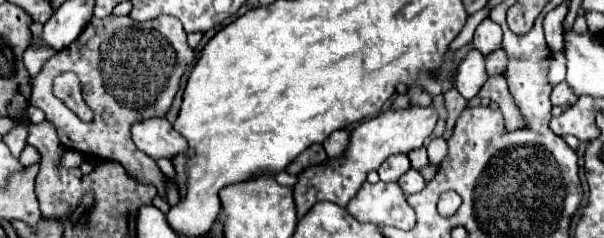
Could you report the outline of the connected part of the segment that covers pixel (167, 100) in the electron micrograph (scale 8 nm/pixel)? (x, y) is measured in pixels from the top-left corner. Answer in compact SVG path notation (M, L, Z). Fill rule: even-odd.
M92 16L82 34L64 50L52 54L42 66L32 86L30 104L44 110L46 120L58 130L64 148L76 150L90 158L116 160L126 172L136 176L138 182L154 184L158 194L166 198L164 174L156 162L140 152L132 138L130 128L138 120L150 116L166 116L178 88L180 78L194 60L194 50L186 42L182 22L172 16L160 16L148 22L136 22L130 16ZM62 72L76 72L82 84L82 98L94 110L92 122L82 122L70 108L52 94L52 80Z

